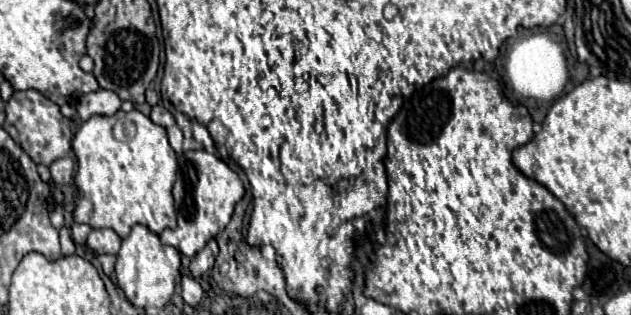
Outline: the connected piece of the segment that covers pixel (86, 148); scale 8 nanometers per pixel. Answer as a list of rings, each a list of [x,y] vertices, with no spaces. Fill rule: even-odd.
[[[120,111],[120,121],[126,121],[126,141],[114,137],[116,115],[94,115],[80,125],[72,139],[72,149],[78,157],[78,203],[74,221],[90,227],[110,227],[120,239],[130,235],[130,229],[140,223],[152,233],[177,226],[176,209],[172,201],[172,185],[176,179],[176,153],[172,151],[166,129],[152,123],[140,111]]]

